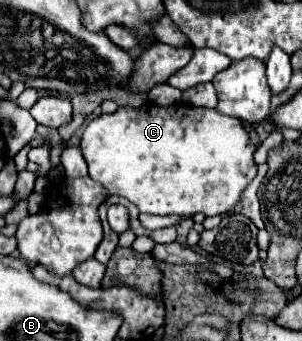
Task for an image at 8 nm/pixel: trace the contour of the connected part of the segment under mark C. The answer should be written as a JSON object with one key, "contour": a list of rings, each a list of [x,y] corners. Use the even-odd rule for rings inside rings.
{"contour":[[[145,104],[141,108],[131,108],[131,106],[119,106],[117,112],[113,114],[99,114],[97,118],[93,118],[85,130],[83,130],[83,136],[81,136],[81,152],[83,152],[83,158],[89,166],[89,176],[99,182],[101,186],[105,186],[105,190],[109,194],[115,194],[115,196],[123,196],[127,198],[129,202],[133,202],[139,212],[147,212],[147,214],[161,214],[161,216],[167,216],[167,214],[177,214],[177,216],[193,216],[193,214],[205,214],[205,216],[217,216],[217,214],[223,214],[223,212],[229,212],[241,198],[243,190],[253,182],[255,174],[257,174],[257,164],[253,160],[253,154],[255,154],[255,146],[251,144],[247,132],[243,130],[241,122],[237,118],[227,118],[227,114],[219,114],[219,110],[215,108],[195,108],[195,106],[187,106],[187,104],[177,104],[177,106],[155,106],[155,104]]]}

